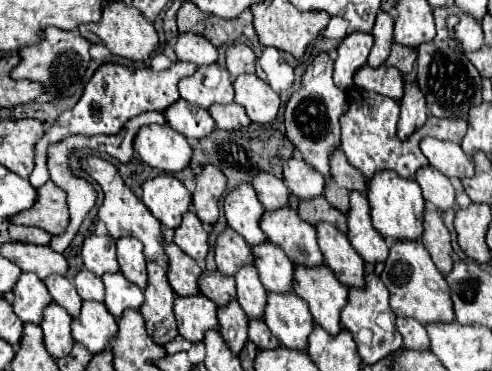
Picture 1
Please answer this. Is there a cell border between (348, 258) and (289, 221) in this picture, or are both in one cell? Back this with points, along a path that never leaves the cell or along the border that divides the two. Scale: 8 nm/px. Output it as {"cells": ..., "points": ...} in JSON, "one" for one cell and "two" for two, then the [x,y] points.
{"cells":"two","points":[[315,225],[317,231],[318,245],[321,249],[324,258],[324,263]]}

